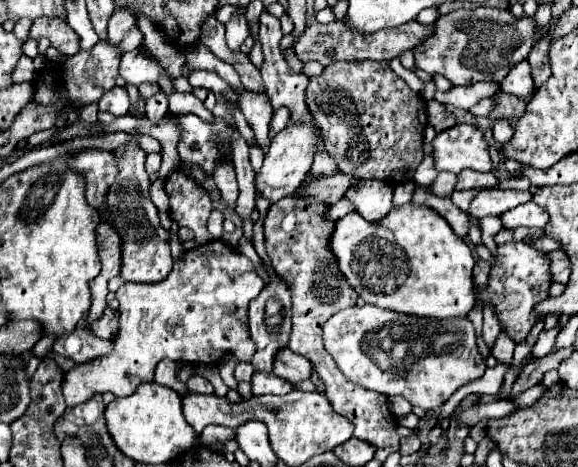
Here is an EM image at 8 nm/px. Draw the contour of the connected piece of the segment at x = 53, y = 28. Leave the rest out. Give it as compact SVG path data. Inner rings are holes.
M37 19L29 31L29 37L47 37L55 49L69 57L81 49L79 35L69 27L65 19Z

